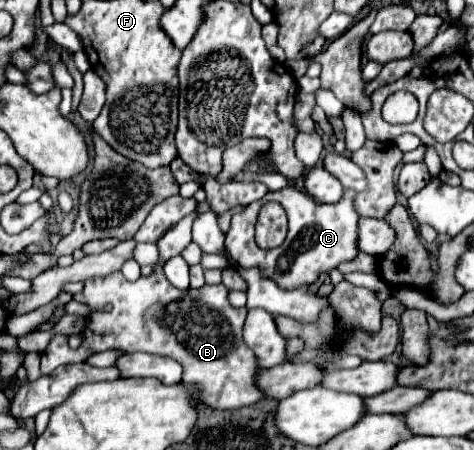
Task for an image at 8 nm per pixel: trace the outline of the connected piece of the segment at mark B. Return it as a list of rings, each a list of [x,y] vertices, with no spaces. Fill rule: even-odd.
[[[197,210],[187,214],[159,238],[159,262],[153,266],[151,276],[141,276],[139,280],[129,282],[121,272],[113,272],[105,278],[85,280],[83,292],[73,294],[77,302],[91,308],[87,326],[81,332],[83,342],[77,350],[71,350],[67,336],[55,336],[41,354],[43,376],[51,374],[57,366],[85,362],[91,354],[105,350],[149,352],[177,360],[183,366],[183,382],[197,388],[193,398],[209,408],[235,410],[251,406],[263,398],[255,386],[255,374],[259,370],[257,360],[241,336],[247,310],[229,304],[227,288],[223,284],[205,284],[199,290],[179,290],[167,282],[163,272],[165,262],[189,246],[191,224],[197,216]],[[107,304],[111,304],[111,310],[105,310]]]

